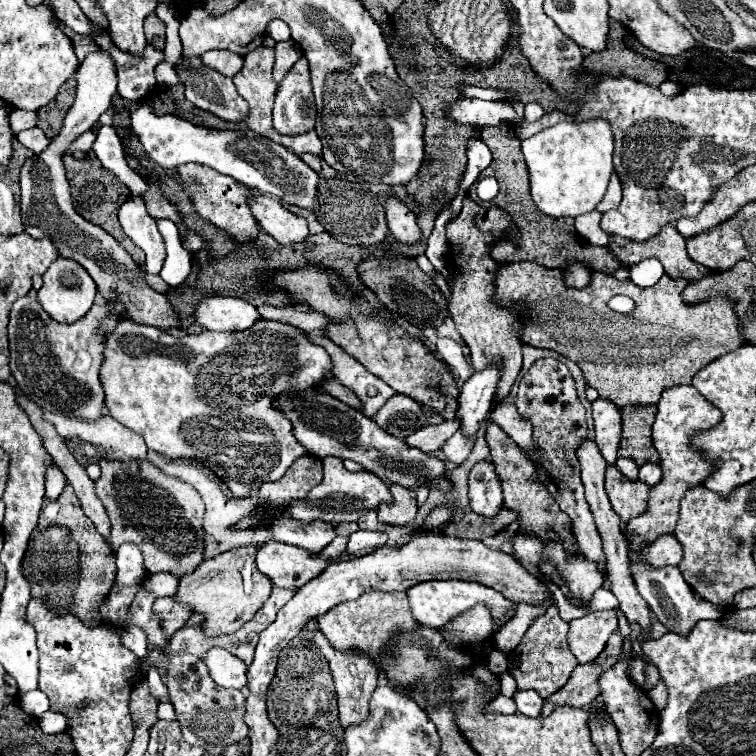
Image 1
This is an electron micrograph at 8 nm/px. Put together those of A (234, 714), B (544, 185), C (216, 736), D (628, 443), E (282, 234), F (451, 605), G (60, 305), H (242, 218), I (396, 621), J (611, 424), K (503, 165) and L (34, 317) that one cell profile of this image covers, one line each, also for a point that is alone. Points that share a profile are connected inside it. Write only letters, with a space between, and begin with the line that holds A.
A C
B
D
E
F
G
H
I
J
K
L

